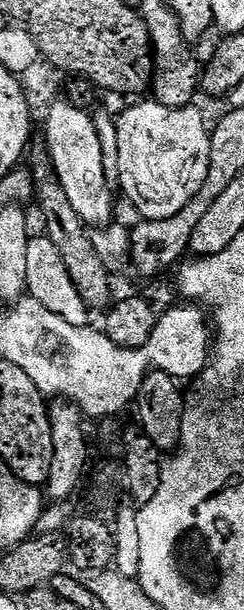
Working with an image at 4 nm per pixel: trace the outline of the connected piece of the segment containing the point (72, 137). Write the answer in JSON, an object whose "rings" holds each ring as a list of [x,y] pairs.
{"rings":[[[65,98],[54,101],[44,112],[46,118],[46,137],[44,143],[50,152],[50,161],[54,173],[58,175],[72,210],[88,226],[105,226],[115,219],[114,196],[110,193],[112,182],[107,179],[104,170],[104,156],[100,150],[100,140],[96,134],[94,117],[89,111],[72,106]]]}

